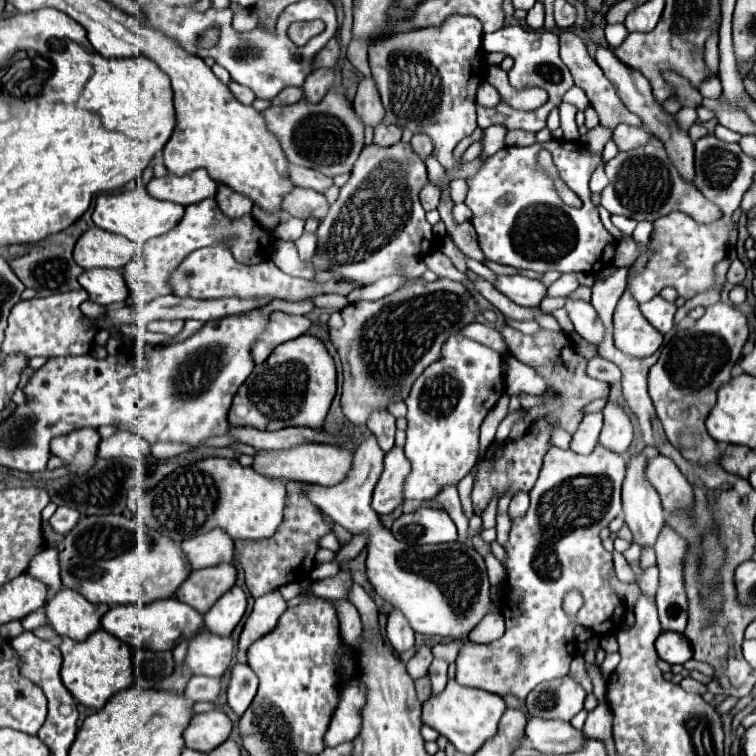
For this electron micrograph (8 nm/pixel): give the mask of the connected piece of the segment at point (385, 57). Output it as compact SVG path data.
M453 16L447 18L437 28L417 28L405 34L391 34L391 38L381 42L369 42L369 66L371 74L377 82L379 94L383 98L385 108L385 122L399 124L403 128L409 128L413 134L429 134L433 138L437 160L447 172L457 170L461 164L455 160L453 150L455 146L473 134L477 128L475 122L475 92L485 80L487 64L483 60L483 46L481 46L483 30L481 22L473 16Z

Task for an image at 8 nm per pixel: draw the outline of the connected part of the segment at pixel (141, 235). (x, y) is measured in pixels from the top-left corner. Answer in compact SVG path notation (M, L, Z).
M139 184L133 190L99 194L95 200L95 210L93 210L91 218L97 228L113 232L113 234L121 234L121 236L129 238L131 242L143 246L149 238L155 238L155 236L169 232L183 218L183 210L185 208L179 204L155 200L153 196L147 194L145 186Z

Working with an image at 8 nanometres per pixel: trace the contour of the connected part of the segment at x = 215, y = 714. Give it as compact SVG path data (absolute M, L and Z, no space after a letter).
M221 710L195 714L187 730L183 732L185 746L199 752L211 752L223 744L231 734L231 720Z

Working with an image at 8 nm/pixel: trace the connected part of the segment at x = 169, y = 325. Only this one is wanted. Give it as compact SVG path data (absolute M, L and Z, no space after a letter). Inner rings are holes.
M159 320L159 322L151 322L147 328L149 328L151 332L165 332L165 334L169 334L169 336L177 336L177 334L183 330L183 322L179 322L179 320L171 320L171 322Z

